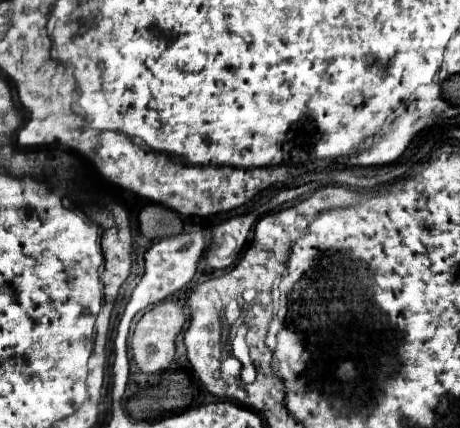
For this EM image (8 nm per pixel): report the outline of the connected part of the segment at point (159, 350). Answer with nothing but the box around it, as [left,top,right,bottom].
[130,301,186,375]

